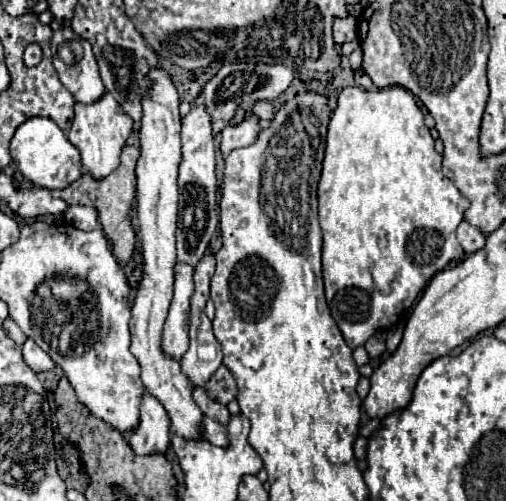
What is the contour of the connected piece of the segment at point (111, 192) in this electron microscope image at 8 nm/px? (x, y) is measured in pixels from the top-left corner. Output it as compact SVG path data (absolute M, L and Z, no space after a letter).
M126 145L122 149L122 157L120 157L120 165L116 171L112 171L108 177L104 179L94 179L92 173L84 173L78 181L74 181L72 185L68 185L62 191L52 191L52 197L60 197L64 199L68 205L90 205L100 213L100 225L102 231L106 233L108 241L112 243L114 255L116 259L128 263L132 259L132 251L136 245L136 233L132 229L132 203L134 203L134 177L136 177L136 161L140 157L140 149L134 145Z

